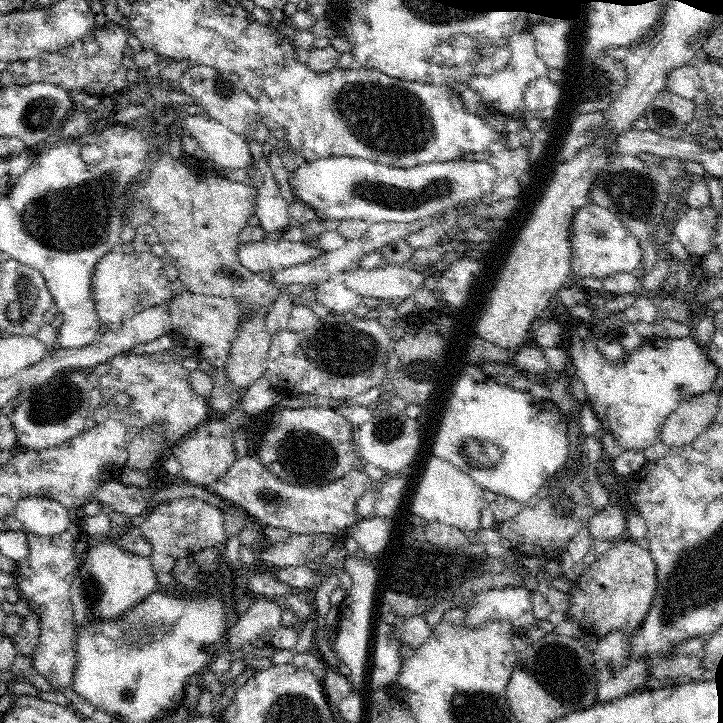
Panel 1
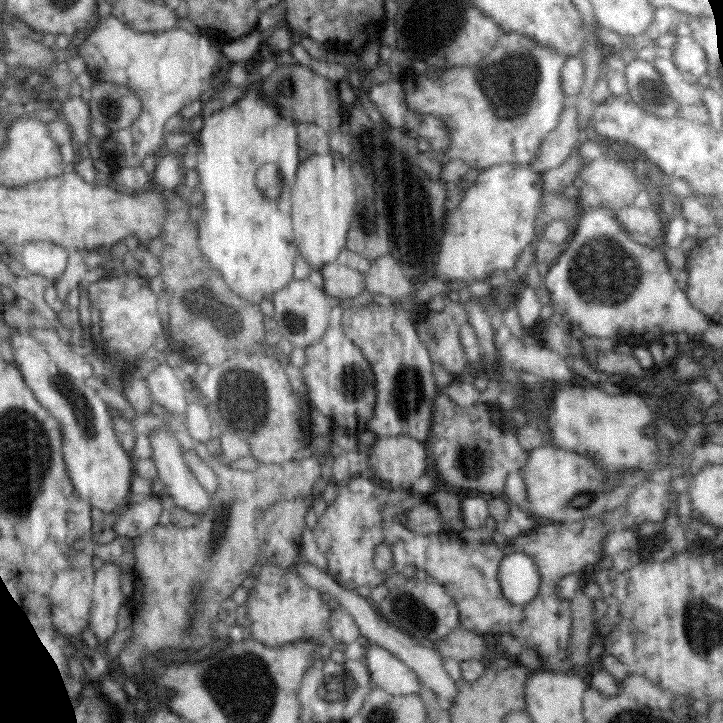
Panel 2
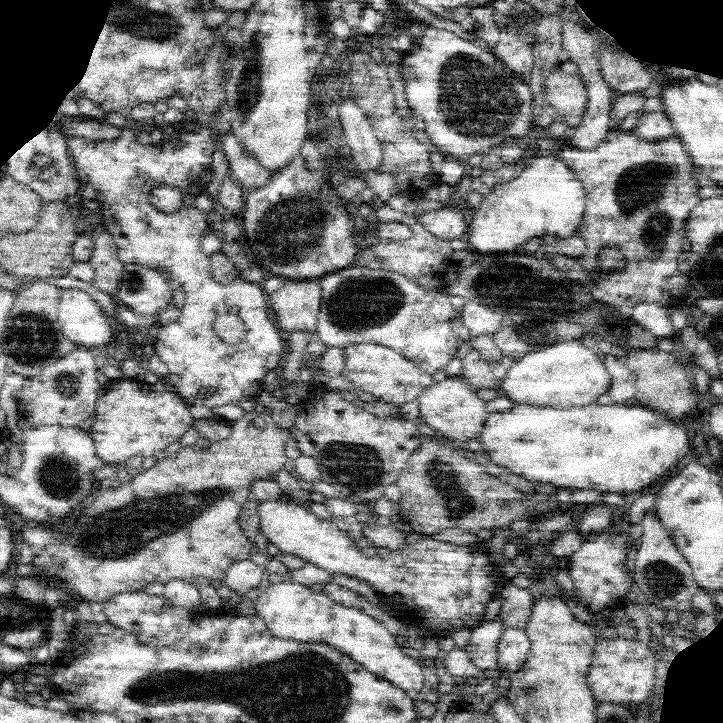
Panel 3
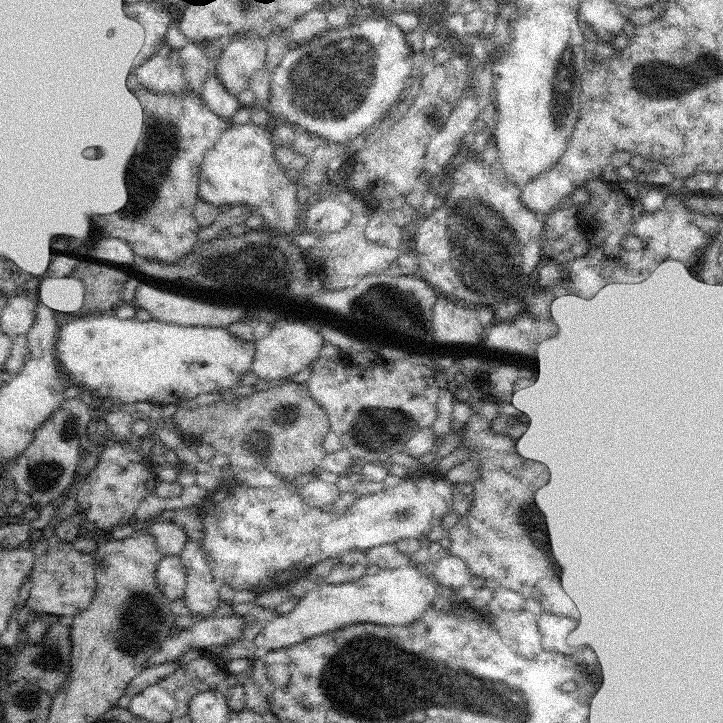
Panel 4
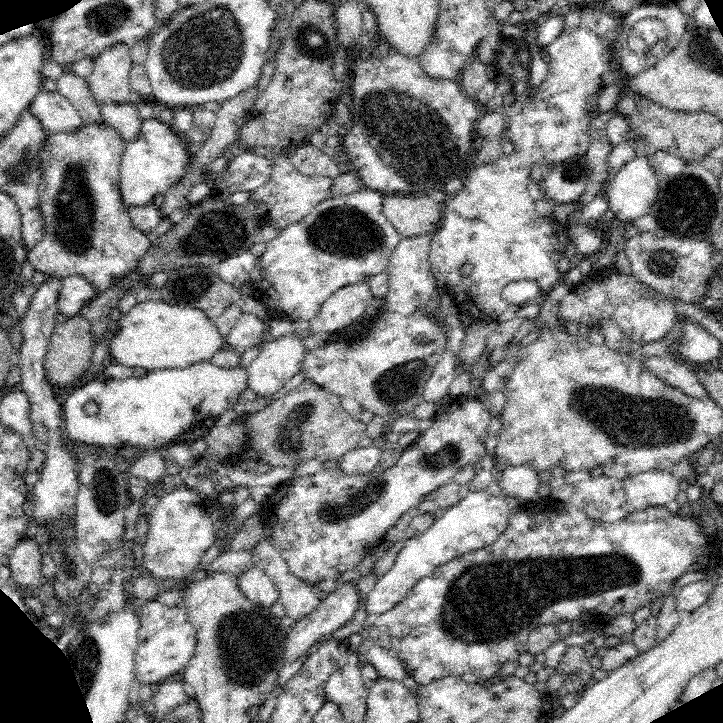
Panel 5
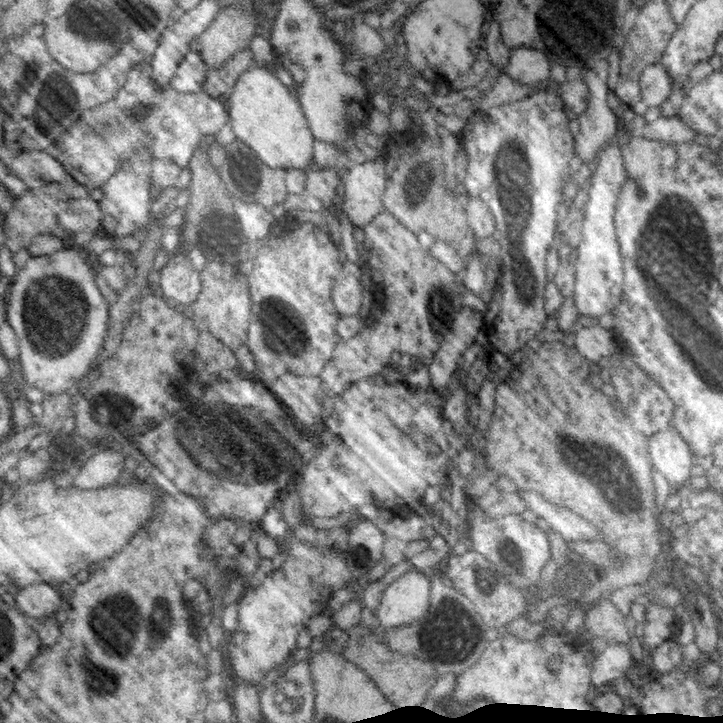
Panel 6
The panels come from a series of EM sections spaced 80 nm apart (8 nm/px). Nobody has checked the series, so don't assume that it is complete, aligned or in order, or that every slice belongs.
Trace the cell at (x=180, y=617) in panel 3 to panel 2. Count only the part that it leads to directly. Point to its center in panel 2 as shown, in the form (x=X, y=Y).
(x=72, y=595)

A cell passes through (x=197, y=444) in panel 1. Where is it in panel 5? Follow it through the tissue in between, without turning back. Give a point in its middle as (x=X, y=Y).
(x=412, y=215)

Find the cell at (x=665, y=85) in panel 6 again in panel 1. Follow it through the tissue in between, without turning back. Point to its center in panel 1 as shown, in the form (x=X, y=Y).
(x=542, y=94)

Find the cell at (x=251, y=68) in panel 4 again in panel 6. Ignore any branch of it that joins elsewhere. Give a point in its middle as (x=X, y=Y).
(x=35, y=213)

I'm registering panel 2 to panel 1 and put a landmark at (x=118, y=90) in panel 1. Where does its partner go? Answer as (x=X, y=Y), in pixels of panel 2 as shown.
(x=105, y=697)

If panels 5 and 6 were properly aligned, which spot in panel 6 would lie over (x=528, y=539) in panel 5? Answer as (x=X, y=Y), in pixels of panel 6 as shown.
(x=642, y=319)

